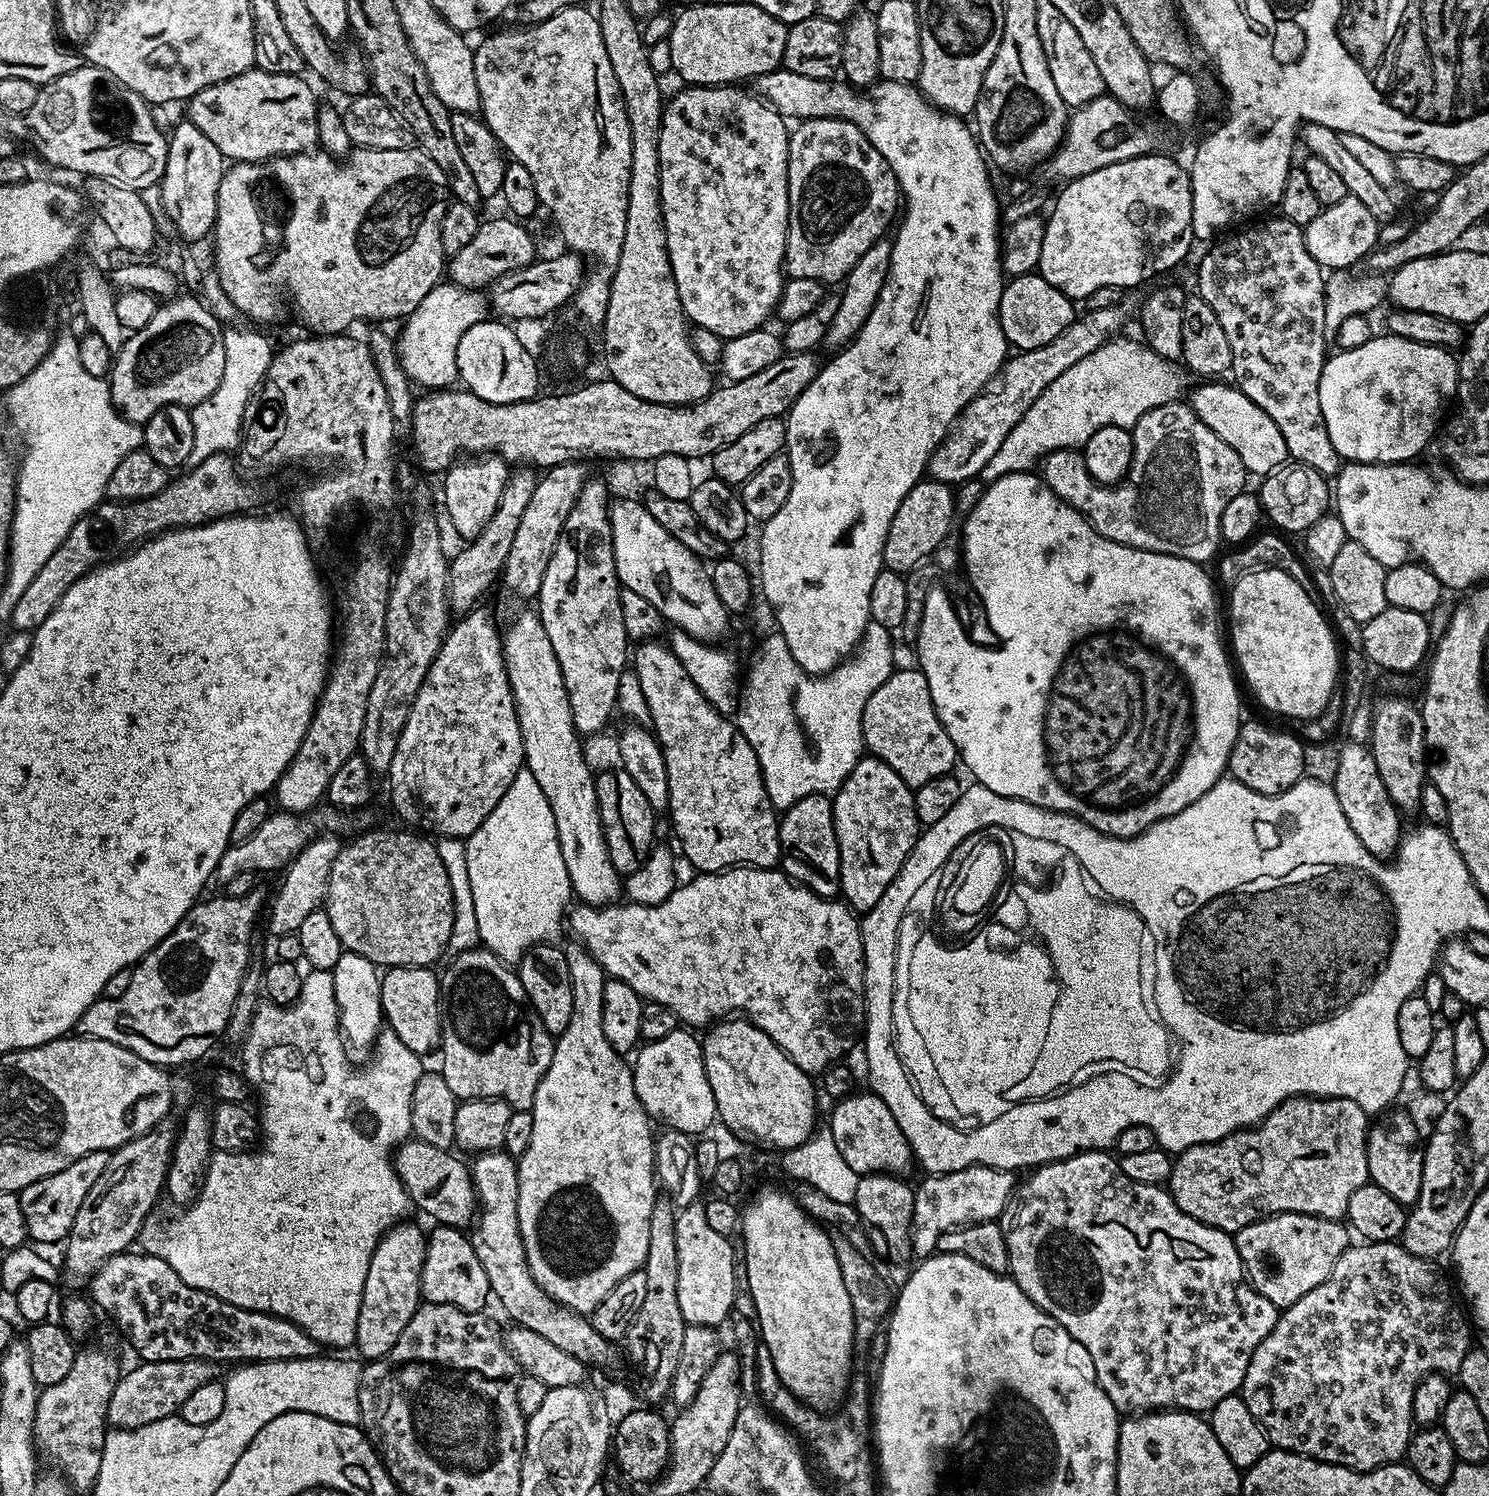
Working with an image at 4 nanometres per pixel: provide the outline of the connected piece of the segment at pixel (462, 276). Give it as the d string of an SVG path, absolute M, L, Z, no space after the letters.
M504 216L497 220L485 219L473 240L465 248L458 250L458 254L450 257L446 264L446 276L451 283L460 288L484 290L508 272L525 268L537 259L536 244L532 241L531 234L520 225L523 223L519 219Z

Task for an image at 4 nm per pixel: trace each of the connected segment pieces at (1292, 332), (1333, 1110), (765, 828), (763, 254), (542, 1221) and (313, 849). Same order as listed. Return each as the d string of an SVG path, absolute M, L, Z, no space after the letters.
M1283 218L1275 219L1256 224L1253 228L1244 228L1241 232L1233 231L1228 234L1233 236L1220 238L1225 240L1217 239L1196 268L1196 284L1200 287L1197 288L1198 294L1208 303L1210 310L1214 310L1230 341L1230 376L1235 387L1246 394L1250 402L1262 406L1270 418L1274 418L1274 426L1282 430L1288 456L1295 463L1316 468L1324 477L1332 478L1340 471L1342 461L1334 450L1334 442L1330 442L1330 434L1326 434L1322 402L1318 402L1318 382L1322 378L1326 359L1324 335L1330 327L1326 272L1318 262L1314 262L1314 258L1310 258L1303 227Z
M1292 1096L1289 1100L1277 1106L1259 1124L1251 1128L1241 1128L1239 1132L1231 1132L1226 1138L1215 1140L1209 1144L1190 1146L1185 1152L1179 1153L1172 1161L1172 1173L1166 1187L1171 1192L1177 1206L1186 1214L1190 1214L1190 1218L1194 1218L1206 1226L1217 1228L1229 1234L1241 1232L1243 1228L1250 1226L1254 1222L1264 1220L1267 1216L1277 1216L1283 1212L1301 1212L1311 1216L1321 1216L1322 1218L1343 1221L1348 1214L1350 1198L1354 1198L1354 1190L1358 1190L1358 1186L1369 1183L1368 1159L1366 1158L1366 1142L1368 1141L1369 1127L1369 1113L1364 1112L1362 1106L1358 1106L1358 1102L1350 1102L1350 1098Z
M644 642L635 649L634 671L646 698L651 731L664 752L670 782L668 812L685 858L700 874L737 866L776 868L780 822L766 794L754 746L694 686L694 678L686 674L671 647L656 643L660 642Z
M684 86L676 97L664 106L664 117L658 138L660 159L660 201L666 226L666 246L670 254L670 266L674 270L674 282L678 286L678 298L684 307L684 315L696 328L710 330L721 341L733 340L742 334L765 327L776 310L776 304L784 289L784 251L790 218L788 197L788 137L789 125L785 117L775 112L770 105L751 91L743 92L740 86Z
M579 942L565 943L563 945L566 954L566 966L570 966L570 986L574 994L574 1010L570 1014L570 1026L561 1036L555 1037L552 1049L552 1061L542 1078L538 1082L538 1090L534 1094L534 1102L530 1109L534 1118L534 1131L530 1138L530 1146L526 1154L518 1157L518 1226L522 1234L522 1246L526 1250L526 1258L530 1266L530 1272L546 1290L550 1298L554 1298L562 1306L581 1314L590 1314L626 1278L626 1274L634 1274L643 1269L646 1262L646 1249L650 1247L650 1210L654 1210L654 1202L658 1198L658 1177L654 1171L656 1167L656 1146L654 1143L653 1121L648 1112L643 1108L642 1102L634 1090L634 1078L629 1061L621 1053L610 1046L610 1042L604 1033L602 1026L602 1010L604 1009L604 982L606 973L604 967L584 949Z
M332 834L317 835L308 841L308 845L288 865L283 873L284 881L281 882L280 889L276 892L276 898L273 902L271 899L270 908L272 904L272 910L269 914L267 911L266 914L269 916L268 928L272 931L273 937L291 932L299 933L302 921L309 914L314 914L325 903L331 866L342 847L341 841L338 842L336 839L337 837Z

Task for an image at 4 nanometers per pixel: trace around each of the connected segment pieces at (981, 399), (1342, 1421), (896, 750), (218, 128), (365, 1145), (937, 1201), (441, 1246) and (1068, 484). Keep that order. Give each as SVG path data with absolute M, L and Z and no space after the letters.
M1123 303L1099 308L1093 312L1085 311L1077 315L1070 326L1054 342L1046 342L1046 346L1038 346L1038 350L1029 352L1017 351L1009 355L998 373L998 382L983 392L979 392L966 407L960 411L960 418L952 425L946 438L934 450L928 462L927 475L933 480L940 480L944 484L959 486L965 480L979 477L980 471L994 458L998 446L1002 446L1002 438L1018 426L1022 414L1034 406L1038 394L1054 382L1054 378L1066 374L1074 362L1082 362L1086 354L1098 350L1098 346L1113 339L1116 332L1124 324Z
M1400 1242L1356 1243L1340 1255L1338 1262L1334 1262L1334 1270L1330 1270L1326 1282L1314 1286L1310 1294L1302 1294L1298 1302L1294 1302L1277 1315L1274 1330L1270 1330L1270 1334L1262 1338L1258 1350L1254 1350L1250 1358L1250 1366L1246 1370L1246 1378L1240 1387L1239 1395L1243 1396L1250 1414L1254 1414L1254 1418L1262 1426L1273 1449L1281 1452L1297 1452L1299 1456L1308 1456L1311 1460L1321 1460L1334 1466L1352 1468L1356 1472L1369 1472L1382 1467L1383 1464L1394 1464L1405 1459L1408 1441L1414 1435L1412 1403L1418 1382L1422 1382L1426 1374L1459 1373L1462 1358L1466 1358L1466 1354L1470 1351L1471 1344L1468 1343L1471 1342L1472 1336L1468 1333L1469 1317L1465 1309L1463 1312L1459 1302L1456 1301L1457 1293L1454 1291L1453 1281L1451 1284L1432 1265L1435 1263L1431 1259L1410 1254Z
M916 666L897 667L890 674L890 678L886 678L886 682L882 682L882 686L878 686L874 694L870 694L870 702L866 702L866 710L862 714L862 734L865 749L886 762L886 766L890 766L890 770L894 770L894 774L898 774L898 778L902 778L902 782L906 782L913 790L926 786L930 778L949 775L953 771L952 767L957 767L958 764L954 742L950 742L950 734L946 734L932 705L926 674Z
M255 66L226 82L206 86L186 101L186 118L232 162L293 156L318 143L318 99L303 75L270 74Z
M309 971L304 977L302 994L293 1004L274 1004L264 1002L257 1007L248 1035L242 1041L244 1047L244 1079L254 1089L255 1095L260 1095L258 1119L260 1121L259 1139L264 1140L261 1152L249 1150L246 1152L213 1151L208 1168L204 1172L204 1183L200 1185L196 1199L183 1209L181 1216L173 1220L156 1220L149 1218L144 1221L144 1228L139 1234L138 1244L149 1256L162 1258L170 1266L174 1266L174 1274L186 1282L186 1286L194 1286L198 1290L206 1290L226 1302L239 1308L255 1312L269 1312L271 1316L284 1316L310 1334L310 1338L320 1346L329 1344L329 1349L351 1349L356 1343L356 1327L358 1326L358 1310L362 1306L362 1290L366 1286L366 1270L370 1270L370 1258L383 1238L384 1233L392 1225L401 1223L410 1209L408 1192L396 1173L394 1153L397 1147L412 1136L412 1099L414 1086L422 1071L421 1057L414 1050L407 1048L402 1038L391 1030L381 1031L376 1038L375 1049L366 1066L357 1066L350 1059L350 1053L340 1034L340 1019L334 998L334 982L331 972Z
M975 1164L966 1170L954 1170L941 1176L931 1174L915 1185L914 1210L912 1211L912 1256L927 1258L936 1252L938 1238L946 1230L954 1230L965 1224L977 1224L983 1220L999 1221L1004 1215L1008 1197L1012 1195L1018 1180L1013 1173L1001 1168Z
M447 1226L433 1227L433 1232L427 1233L426 1258L420 1271L420 1295L430 1304L453 1304L467 1312L479 1312L490 1300L488 1283L486 1282L486 1270L482 1270L482 1262L478 1262L478 1254L474 1254L474 1246L471 1239L461 1229Z
M1184 402L1158 406L1142 414L1131 433L1132 465L1128 468L1127 477L1120 483L1101 486L1098 481L1089 477L1083 455L1070 448L1060 448L1043 457L1042 479L1050 486L1050 490L1054 490L1058 498L1062 498L1070 506L1074 506L1074 510L1081 512L1098 534L1122 546L1170 554L1193 560L1196 564L1208 562L1208 559L1212 555L1215 557L1222 548L1222 510L1226 510L1230 498L1234 498L1246 488L1246 469L1242 458L1238 458L1238 454L1234 454L1234 450L1226 446L1226 442L1222 442L1222 438L1218 438L1218 434L1214 434L1214 430L1210 430L1210 426L1206 426L1206 422L1202 422L1198 414L1194 414L1192 407Z

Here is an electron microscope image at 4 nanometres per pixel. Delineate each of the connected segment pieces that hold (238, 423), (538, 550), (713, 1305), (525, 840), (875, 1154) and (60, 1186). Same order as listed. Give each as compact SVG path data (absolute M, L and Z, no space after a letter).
M224 328L224 349L226 350L226 366L222 369L222 382L218 382L218 390L210 394L202 402L191 405L190 411L194 422L194 450L190 450L187 467L193 468L206 462L214 454L223 452L232 454L240 447L244 430L246 406L257 395L263 385L264 376L274 355L274 347L260 332L252 328Z
M580 462L556 464L537 479L534 494L522 514L522 523L514 534L510 554L506 554L502 573L502 584L504 580L505 586L514 595L539 597L542 578L546 578L546 566L550 566L550 558L554 554L554 546L558 546L566 518L570 518L570 510L574 510L574 502L578 502L582 486L590 479L590 472L582 465Z
M689 1202L676 1213L676 1237L678 1238L678 1307L682 1309L685 1325L700 1325L715 1329L733 1315L732 1303L736 1300L738 1285L734 1276L733 1241L717 1234L706 1222L703 1203Z
M521 770L516 775L514 782L510 782L506 794L502 794L502 798L498 798L498 806L494 806L494 810L490 810L490 814L482 822L482 826L478 826L478 830L474 830L474 834L467 837L464 849L466 850L466 870L470 874L470 891L474 893L474 914L478 917L480 944L489 952L493 952L502 963L509 966L519 965L520 959L524 957L524 952L530 950L535 944L556 944L559 941L560 931L565 931L566 913L570 908L568 899L571 901L574 893L570 874L566 874L566 862L562 862L562 850L558 846L558 830L554 826L554 810L550 810L550 802L546 798L546 794L542 794L534 774L530 774L527 770Z
M871 1090L863 1091L853 1091L833 1103L836 1105L832 1108L832 1121L827 1121L826 1126L833 1132L834 1145L850 1170L856 1171L859 1177L871 1172L904 1174L914 1164L910 1142L906 1142L902 1126L894 1122L890 1106L886 1106L886 1102L882 1102L882 1098L878 1098Z
M106 1152L86 1154L66 1166L66 1170L58 1170L58 1174L50 1174L50 1178L38 1178L38 1182L30 1182L30 1186L19 1192L29 1237L33 1241L36 1239L37 1245L67 1241L68 1232L74 1226L74 1218L78 1215L78 1206L82 1206L82 1198L90 1194L90 1186L94 1186L94 1182L102 1178L102 1170L106 1170L108 1157L109 1153Z

